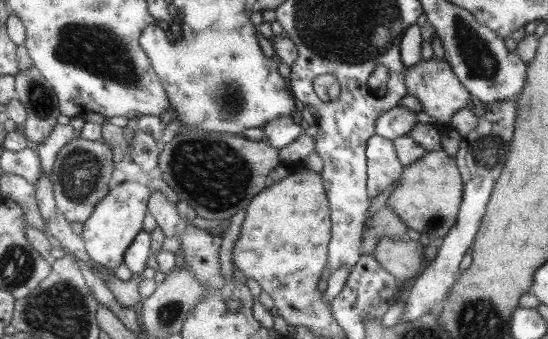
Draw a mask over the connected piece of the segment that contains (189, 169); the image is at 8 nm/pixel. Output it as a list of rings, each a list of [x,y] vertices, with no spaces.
[[[182,128],[176,136],[160,147],[158,166],[161,178],[179,196],[194,208],[197,216],[208,220],[228,220],[242,208],[253,202],[253,198],[265,190],[266,176],[280,164],[278,151],[268,141],[252,141],[230,132],[210,132],[198,128]]]

